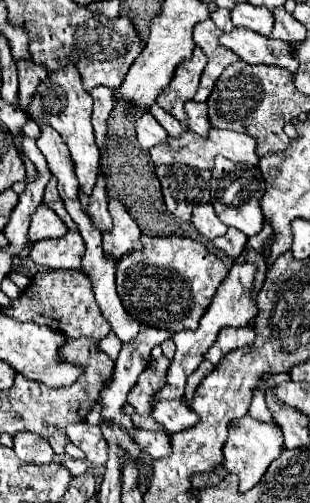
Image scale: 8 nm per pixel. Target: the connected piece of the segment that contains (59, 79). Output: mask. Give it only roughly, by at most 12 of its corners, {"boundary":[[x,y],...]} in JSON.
{"boundary":[[74,67],[38,85],[30,117],[66,143],[82,193],[100,153],[92,101]]}

